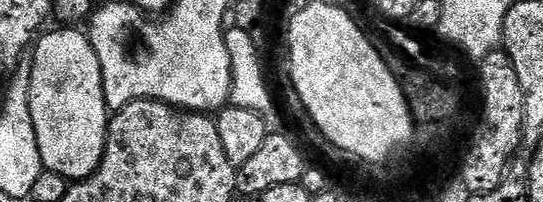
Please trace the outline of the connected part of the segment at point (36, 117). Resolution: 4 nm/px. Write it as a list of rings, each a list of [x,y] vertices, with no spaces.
[[[78,28],[58,29],[62,30],[54,30],[51,34],[43,33],[33,47],[34,67],[30,77],[30,111],[32,124],[36,128],[36,140],[43,167],[64,176],[67,180],[81,180],[97,172],[98,165],[102,162],[106,151],[108,107],[102,87],[100,60],[90,46],[89,37],[83,31],[81,34],[78,31],[81,29]]]

